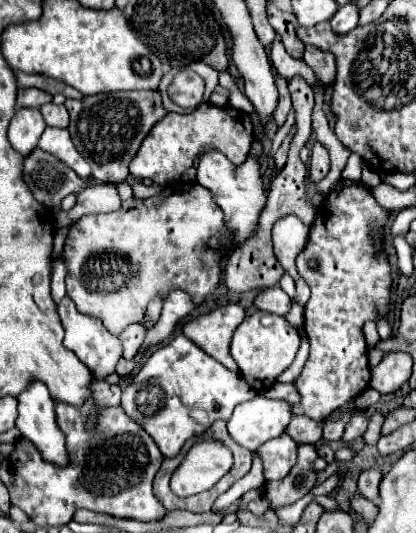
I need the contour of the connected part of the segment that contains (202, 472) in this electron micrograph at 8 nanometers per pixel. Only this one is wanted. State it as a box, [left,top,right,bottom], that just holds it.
[172,440,232,496]

